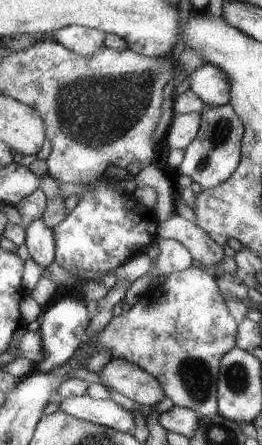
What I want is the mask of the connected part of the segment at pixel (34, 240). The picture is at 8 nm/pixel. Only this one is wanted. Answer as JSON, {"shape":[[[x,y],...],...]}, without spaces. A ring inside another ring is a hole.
{"shape":[[[36,220],[26,227],[25,244],[30,251],[29,259],[32,259],[38,265],[47,269],[55,261],[55,241],[52,229],[44,221]]]}

